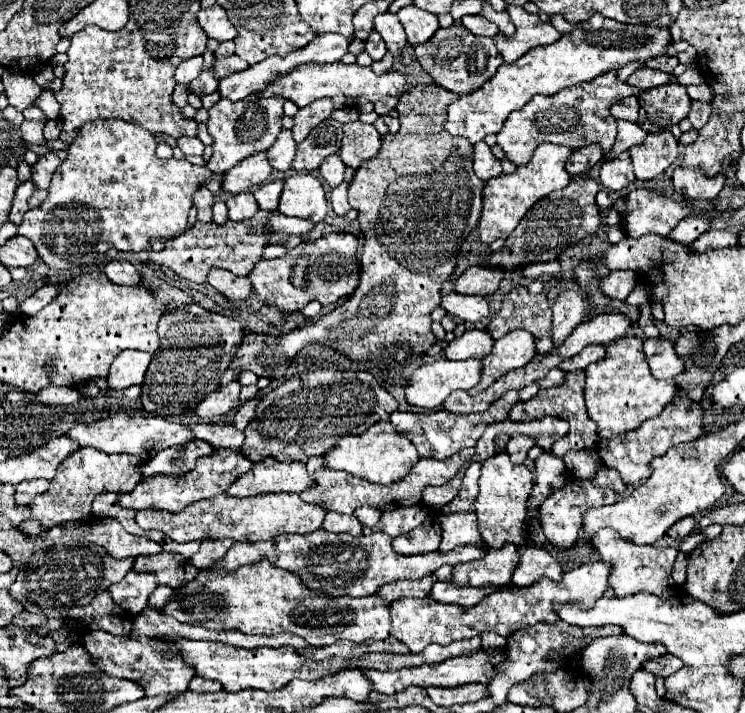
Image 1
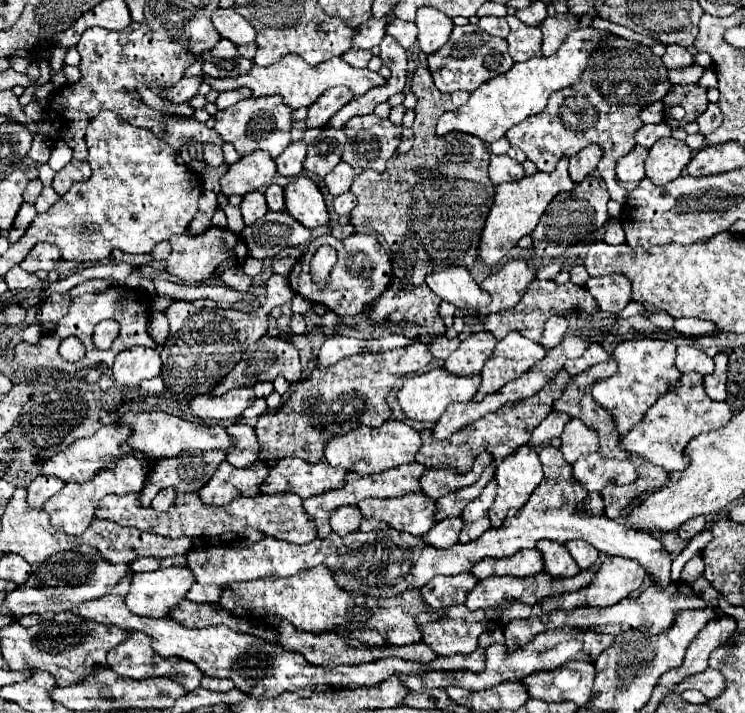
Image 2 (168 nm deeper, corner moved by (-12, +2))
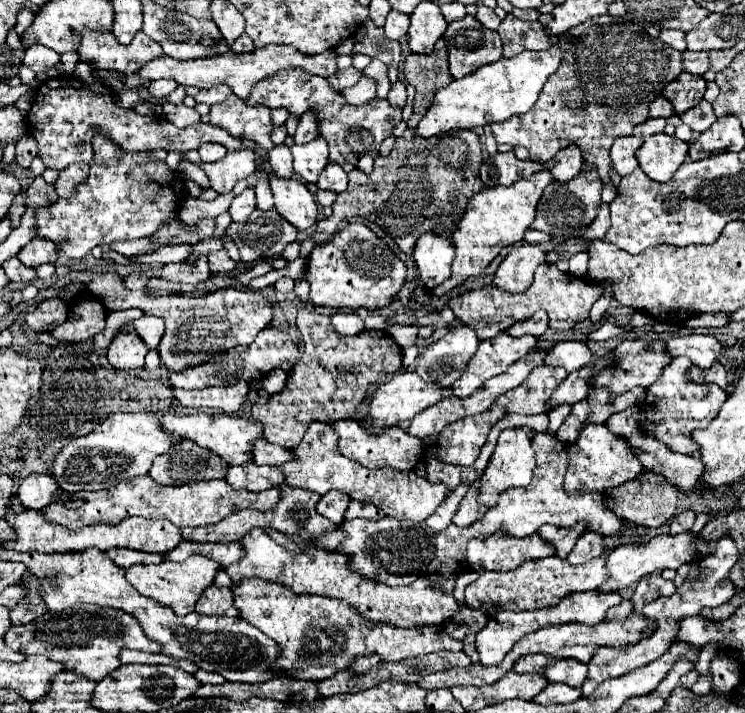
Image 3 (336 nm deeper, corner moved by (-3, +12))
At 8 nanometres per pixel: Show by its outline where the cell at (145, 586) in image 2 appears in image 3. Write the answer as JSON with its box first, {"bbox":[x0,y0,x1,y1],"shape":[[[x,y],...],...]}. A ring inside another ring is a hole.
{"bbox":[125,554,221,616],"shape":[[[197,554],[197,556],[189,556],[187,560],[183,560],[179,564],[171,562],[171,560],[163,560],[161,564],[149,564],[149,566],[137,564],[137,566],[127,568],[125,576],[139,594],[169,606],[177,616],[185,616],[195,610],[197,600],[201,598],[203,590],[213,584],[219,570],[221,570],[221,566],[215,560]]]}

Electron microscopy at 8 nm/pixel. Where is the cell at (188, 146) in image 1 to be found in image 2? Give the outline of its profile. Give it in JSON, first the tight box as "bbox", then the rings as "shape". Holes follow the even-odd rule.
{"bbox":[202,144,224,166],"shape":[[[202,144],[202,156],[204,156],[208,166],[220,166],[220,164],[224,164],[222,150],[216,144]]]}

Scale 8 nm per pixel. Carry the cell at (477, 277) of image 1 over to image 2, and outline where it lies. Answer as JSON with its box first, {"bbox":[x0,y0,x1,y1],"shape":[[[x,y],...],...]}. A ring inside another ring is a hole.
{"bbox":[478,260,534,315],"shape":[[[510,260],[498,272],[490,274],[480,288],[486,290],[491,296],[491,304],[486,309],[481,309],[478,314],[488,315],[506,308],[516,306],[522,298],[528,282],[534,280],[534,272],[526,266],[524,260]]]}

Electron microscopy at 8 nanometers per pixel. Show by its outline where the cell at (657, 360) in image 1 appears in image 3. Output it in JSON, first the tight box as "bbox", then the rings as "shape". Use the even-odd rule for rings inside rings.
{"bbox":[667,336,725,370],"shape":[[[685,336],[685,338],[671,338],[667,342],[667,352],[677,356],[687,356],[695,366],[707,370],[713,362],[717,362],[719,354],[725,350],[725,344],[719,342],[715,336]]]}

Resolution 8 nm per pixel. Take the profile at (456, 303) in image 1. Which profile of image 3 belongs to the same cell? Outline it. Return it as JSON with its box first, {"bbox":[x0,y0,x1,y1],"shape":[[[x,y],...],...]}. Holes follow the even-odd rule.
{"bbox":[413,232,455,288],"shape":[[[435,232],[419,236],[413,248],[413,258],[417,262],[421,282],[427,288],[435,288],[441,282],[445,282],[451,276],[453,256],[455,250],[447,236],[439,236]]]}

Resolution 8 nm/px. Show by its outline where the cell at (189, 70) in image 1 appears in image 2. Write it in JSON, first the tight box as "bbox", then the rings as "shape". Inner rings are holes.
{"bbox":[168,76,202,104],"shape":[[[184,76],[172,90],[168,90],[168,98],[174,100],[176,104],[180,104],[180,102],[188,102],[192,96],[196,96],[200,84],[202,84],[200,76],[190,76],[190,78]]]}

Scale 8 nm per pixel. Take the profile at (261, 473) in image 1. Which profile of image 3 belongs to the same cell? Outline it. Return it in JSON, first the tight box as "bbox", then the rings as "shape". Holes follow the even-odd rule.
{"bbox":[279,422,447,522],"shape":[[[311,422],[305,438],[293,450],[295,460],[279,466],[285,474],[285,484],[317,492],[321,496],[327,494],[329,490],[341,490],[359,502],[371,502],[379,506],[381,510],[385,510],[387,516],[409,522],[423,522],[443,502],[443,496],[447,494],[447,486],[443,482],[431,484],[427,478],[417,476],[413,470],[399,472],[393,468],[377,468],[377,470],[363,468],[361,464],[341,456],[341,452],[337,450],[337,440],[339,436],[331,428],[331,424]]]}

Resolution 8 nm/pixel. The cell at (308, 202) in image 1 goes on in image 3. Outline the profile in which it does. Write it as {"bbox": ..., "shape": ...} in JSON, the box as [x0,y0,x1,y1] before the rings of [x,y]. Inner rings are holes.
{"bbox":[263,159,317,230],"shape":[[[268,159],[263,162],[263,168],[273,188],[275,210],[297,230],[311,228],[317,222],[317,204],[307,186],[293,178],[275,178]]]}

